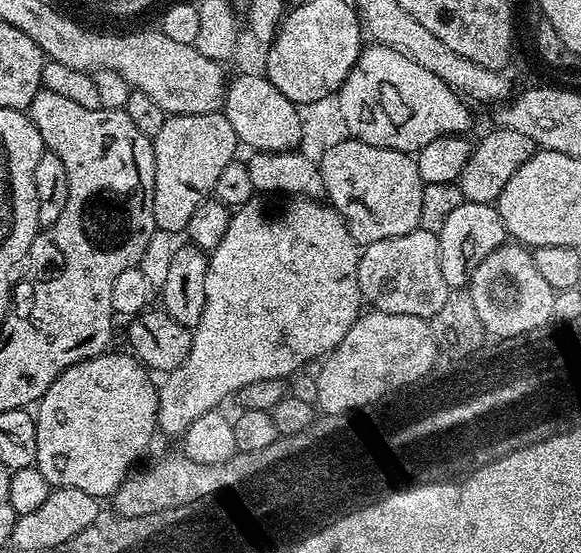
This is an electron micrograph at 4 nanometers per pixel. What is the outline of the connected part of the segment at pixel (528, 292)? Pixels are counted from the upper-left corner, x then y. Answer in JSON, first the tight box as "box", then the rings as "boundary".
{"box":[467,244,557,334],"boundary":[[[505,244],[494,248],[478,268],[474,268],[472,280],[467,287],[470,296],[474,296],[475,309],[480,311],[483,323],[487,323],[489,330],[498,334],[520,334],[522,330],[541,331],[544,318],[548,317],[548,311],[554,312],[554,296],[557,290],[546,284],[546,276],[538,272],[538,268],[532,259],[532,250],[523,244]]]}

